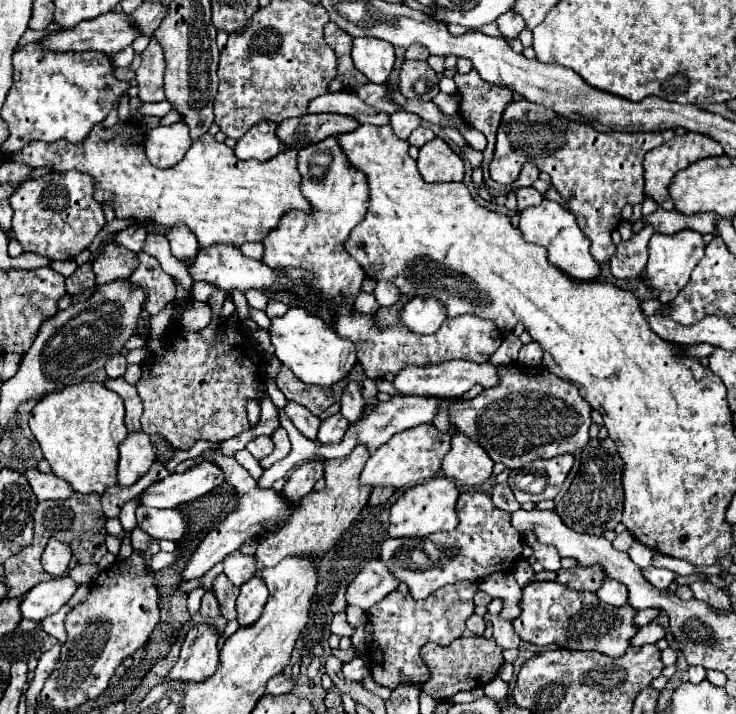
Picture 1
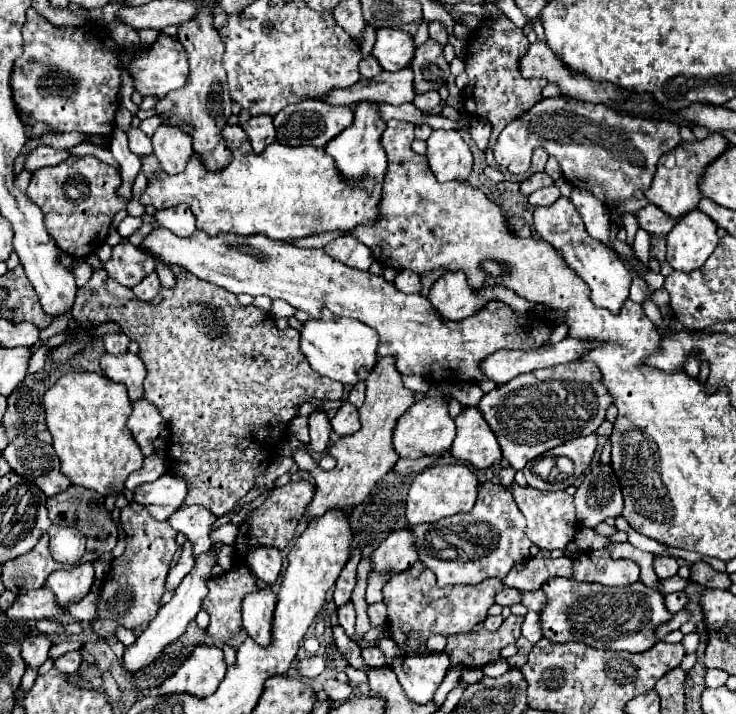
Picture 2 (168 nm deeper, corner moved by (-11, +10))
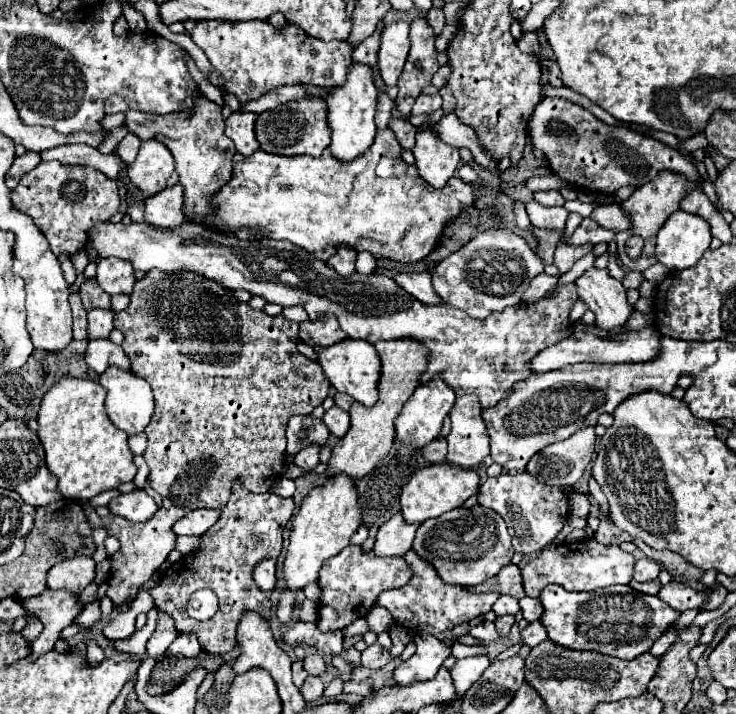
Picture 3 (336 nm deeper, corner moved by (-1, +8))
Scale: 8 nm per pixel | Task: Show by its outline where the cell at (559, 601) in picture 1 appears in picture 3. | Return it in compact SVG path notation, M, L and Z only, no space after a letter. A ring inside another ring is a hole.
M546 586L540 596L544 604L542 624L548 630L548 638L560 646L574 650L592 650L622 660L634 660L648 652L652 644L674 626L680 612L670 608L658 596L638 594L630 586L612 586L594 592L568 592L562 586Z

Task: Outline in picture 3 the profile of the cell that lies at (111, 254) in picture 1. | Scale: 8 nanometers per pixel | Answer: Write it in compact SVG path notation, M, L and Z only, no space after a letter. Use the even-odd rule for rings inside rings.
M104 258L102 262L98 262L96 282L110 296L130 294L136 282L134 268L130 266L130 262L122 262L118 258Z

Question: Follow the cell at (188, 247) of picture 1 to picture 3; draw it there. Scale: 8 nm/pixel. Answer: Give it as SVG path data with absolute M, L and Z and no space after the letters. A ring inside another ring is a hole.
M174 184L162 190L162 194L148 198L144 220L152 226L162 226L162 228L172 228L172 226L182 224L184 222L182 194L184 194L182 184Z

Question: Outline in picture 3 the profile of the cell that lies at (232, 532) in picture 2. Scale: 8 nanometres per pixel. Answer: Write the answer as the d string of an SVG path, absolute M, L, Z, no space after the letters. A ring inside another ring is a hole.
M177 536L175 549L178 550L183 556L194 552L200 545L200 536Z

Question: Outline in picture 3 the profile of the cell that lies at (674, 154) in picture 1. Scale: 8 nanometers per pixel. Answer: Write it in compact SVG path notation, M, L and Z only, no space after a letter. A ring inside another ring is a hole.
M662 172L658 174L658 178L636 188L636 192L628 200L620 202L620 208L626 212L626 216L632 222L632 228L628 230L628 234L638 234L644 238L646 244L654 244L656 234L664 226L668 216L680 208L678 202L682 200L682 194L686 194L686 190L692 190L692 188L696 188L692 182L686 182L680 174L674 174L674 172Z

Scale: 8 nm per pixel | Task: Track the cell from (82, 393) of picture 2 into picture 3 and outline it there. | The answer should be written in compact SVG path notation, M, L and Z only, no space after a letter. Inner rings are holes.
M64 378L42 400L38 412L38 436L46 450L46 466L52 470L52 474L58 476L58 490L68 500L90 500L104 490L112 490L124 482L132 482L136 476L136 466L128 448L128 434L124 430L118 430L110 422L104 410L104 396L106 390L94 380Z

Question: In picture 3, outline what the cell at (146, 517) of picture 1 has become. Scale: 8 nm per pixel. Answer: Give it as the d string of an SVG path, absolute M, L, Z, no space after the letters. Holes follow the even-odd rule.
M192 510L174 524L174 532L180 536L200 536L212 528L220 518L220 510Z

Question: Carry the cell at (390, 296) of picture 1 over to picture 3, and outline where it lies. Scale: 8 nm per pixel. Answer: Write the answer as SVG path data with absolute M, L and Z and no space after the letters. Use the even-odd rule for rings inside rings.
M422 272L422 274L396 274L394 280L398 282L398 286L402 286L408 294L412 294L416 300L430 304L430 306L438 306L442 304L442 298L438 298L438 294L432 288L430 282L430 274Z

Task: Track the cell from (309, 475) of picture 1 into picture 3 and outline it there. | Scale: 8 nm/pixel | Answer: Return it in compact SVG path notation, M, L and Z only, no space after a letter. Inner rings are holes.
M238 480L232 482L232 494L230 494L226 506L222 508L222 516L216 522L216 526L212 526L206 534L200 536L200 546L194 552L182 556L180 562L174 562L170 568L166 568L160 582L150 588L150 596L154 598L154 608L168 614L174 620L174 626L180 634L196 634L200 648L204 652L218 654L218 656L228 654L236 646L236 628L238 628L238 620L242 618L244 612L256 612L262 618L270 620L272 602L256 586L256 582L252 578L252 570L256 568L256 564L260 560L278 558L278 554L282 550L282 532L284 532L284 526L292 514L294 514L294 500L292 498L280 498L276 494L252 494L248 488L244 488L242 482L238 482ZM200 588L210 588L220 600L218 612L214 614L212 620L206 620L206 622L192 620L186 614L186 602L188 602L190 594L200 590Z

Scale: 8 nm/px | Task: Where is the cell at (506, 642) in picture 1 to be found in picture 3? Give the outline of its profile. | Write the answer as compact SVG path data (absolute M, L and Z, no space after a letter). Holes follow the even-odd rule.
M536 620L536 622L530 622L522 632L520 632L520 636L522 636L522 642L526 644L526 646L538 646L540 642L544 642L546 638L548 638L548 632L546 632L546 628L542 626L542 622L540 620Z

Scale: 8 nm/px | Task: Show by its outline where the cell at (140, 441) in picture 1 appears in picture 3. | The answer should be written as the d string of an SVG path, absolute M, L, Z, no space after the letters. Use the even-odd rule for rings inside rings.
M110 366L100 374L100 384L106 388L108 418L126 434L140 434L154 414L154 398L146 384L132 370Z

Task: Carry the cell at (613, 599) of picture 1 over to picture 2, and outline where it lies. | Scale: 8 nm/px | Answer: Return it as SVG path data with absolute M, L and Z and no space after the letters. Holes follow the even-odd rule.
M580 552L574 558L578 582L598 582L604 586L630 586L638 582L638 566L628 560L610 560L608 552Z

